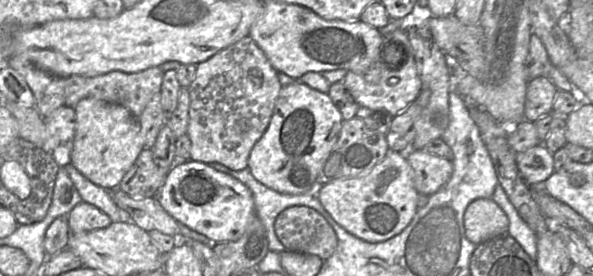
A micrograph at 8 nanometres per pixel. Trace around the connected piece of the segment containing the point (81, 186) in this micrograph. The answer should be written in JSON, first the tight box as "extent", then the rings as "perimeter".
{"extent":[65,164,133,222],"perimeter":[[[72,164],[66,165],[65,170],[79,192],[82,201],[92,204],[106,213],[112,222],[133,222],[129,213],[119,208],[113,201],[110,191],[91,182]]]}

